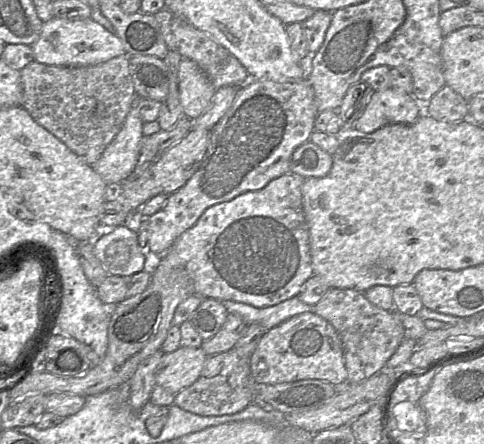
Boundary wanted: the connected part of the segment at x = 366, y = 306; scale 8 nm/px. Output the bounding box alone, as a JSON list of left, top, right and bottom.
[313,288,404,383]

